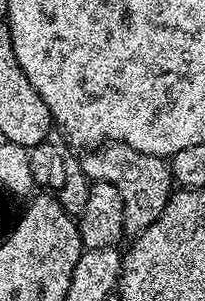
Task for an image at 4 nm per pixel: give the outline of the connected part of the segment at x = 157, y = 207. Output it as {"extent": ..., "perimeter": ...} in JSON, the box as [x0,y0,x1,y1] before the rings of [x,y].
{"extent":[80,143,175,239],"perimeter":[[[106,143],[80,158],[82,171],[90,182],[102,181],[111,183],[111,187],[119,190],[123,198],[123,227],[125,237],[135,239],[159,215],[163,215],[163,207],[167,207],[169,197],[175,191],[175,182],[170,162],[163,157],[143,155],[143,151],[135,151],[135,147]]]}

